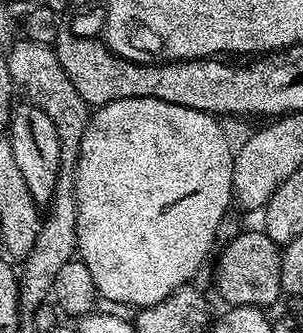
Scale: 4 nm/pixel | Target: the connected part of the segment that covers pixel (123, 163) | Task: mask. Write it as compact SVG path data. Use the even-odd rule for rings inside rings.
M123 98L116 100L110 104L102 104L89 117L89 125L83 134L83 142L79 146L79 158L77 159L77 170L73 174L75 182L75 198L77 199L77 252L79 259L85 263L87 270L91 270L91 278L95 278L95 286L100 299L110 300L111 302L123 302L129 305L130 309L140 310L149 308L152 304L163 302L163 298L170 296L176 288L186 287L194 279L197 271L206 263L209 252L214 251L213 235L220 219L225 213L230 211L231 201L233 200L233 154L234 145L229 145L229 140L225 137L225 132L221 129L222 121L216 116L212 116L210 112L200 112L199 110L191 110L187 106L175 106L175 102L159 102L159 98Z

